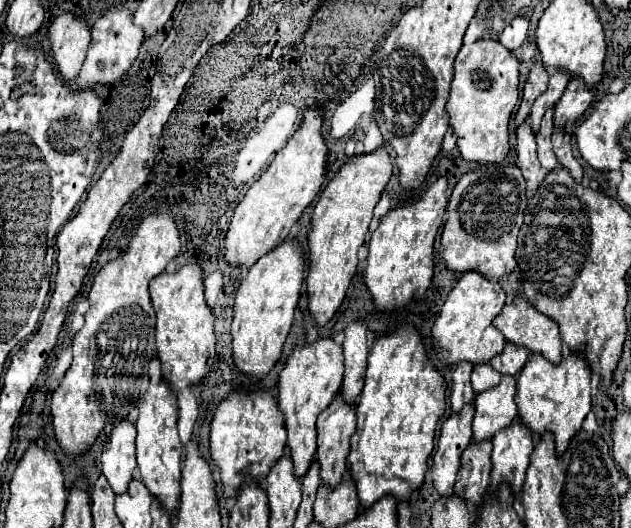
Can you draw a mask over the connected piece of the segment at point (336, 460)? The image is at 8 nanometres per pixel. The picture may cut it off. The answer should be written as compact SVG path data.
M341 393L329 403L329 407L317 419L317 461L321 463L321 477L325 485L337 485L347 471L347 455L349 455L349 439L357 429L357 413L355 403L347 403Z

